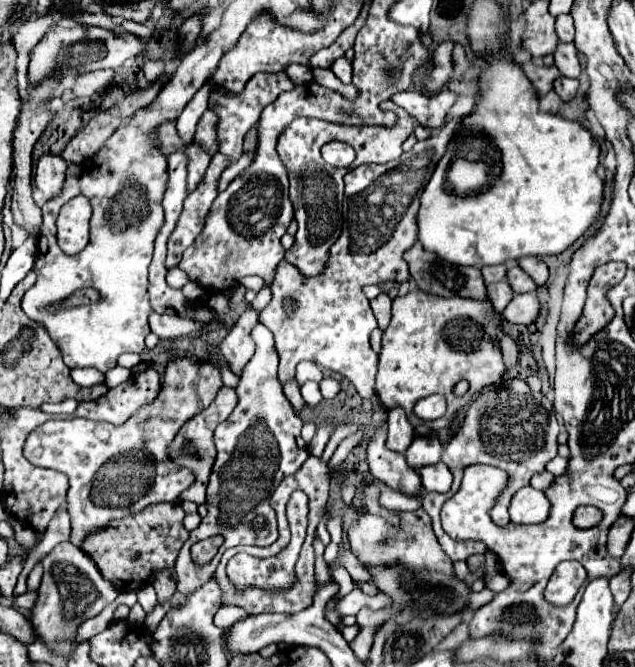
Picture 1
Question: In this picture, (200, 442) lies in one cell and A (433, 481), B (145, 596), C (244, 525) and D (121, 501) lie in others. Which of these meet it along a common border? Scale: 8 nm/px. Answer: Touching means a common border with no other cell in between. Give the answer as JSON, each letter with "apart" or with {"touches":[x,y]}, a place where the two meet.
{"A":"apart","B":"apart","C":{"touches":[215,446]},"D":{"touches":[174,438]}}

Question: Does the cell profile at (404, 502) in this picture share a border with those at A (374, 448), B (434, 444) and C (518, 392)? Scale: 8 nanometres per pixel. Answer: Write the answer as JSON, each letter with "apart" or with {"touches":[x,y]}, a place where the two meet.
{"A":{"touches":[402,491]},"B":"apart","C":{"touches":[422,499]}}

